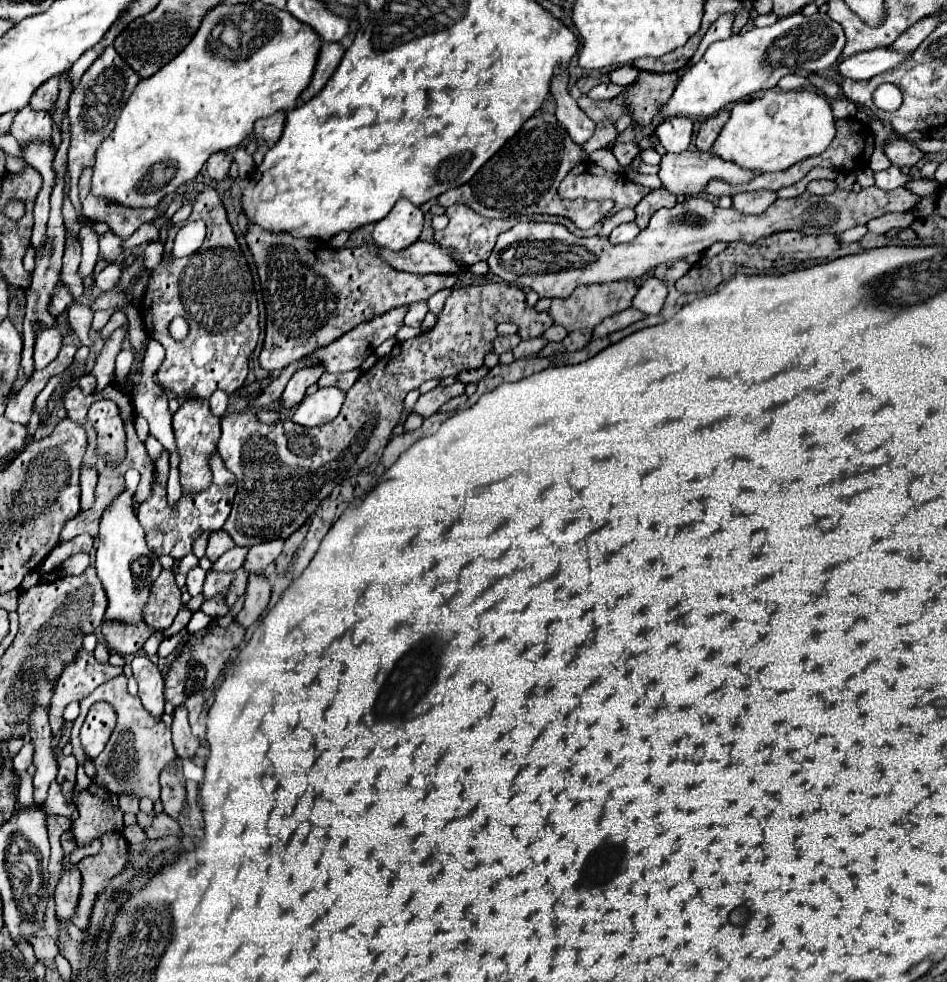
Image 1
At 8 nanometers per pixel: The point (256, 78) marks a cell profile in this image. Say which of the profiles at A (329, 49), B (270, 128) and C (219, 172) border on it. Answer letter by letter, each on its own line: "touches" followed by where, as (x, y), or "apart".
A: touches (313, 71)
B: touches (264, 117)
C: touches (212, 155)

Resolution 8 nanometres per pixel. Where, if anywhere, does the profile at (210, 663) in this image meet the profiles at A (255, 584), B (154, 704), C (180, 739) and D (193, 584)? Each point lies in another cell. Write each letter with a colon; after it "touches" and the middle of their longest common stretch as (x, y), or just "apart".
A: touches (240, 625)
B: touches (163, 688)
C: touches (187, 713)
D: apart

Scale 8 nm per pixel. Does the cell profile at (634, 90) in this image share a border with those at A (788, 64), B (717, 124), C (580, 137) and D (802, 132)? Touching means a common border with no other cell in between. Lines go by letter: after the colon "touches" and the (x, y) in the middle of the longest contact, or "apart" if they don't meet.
A: touches (665, 102)
B: apart
C: touches (585, 112)
D: apart

